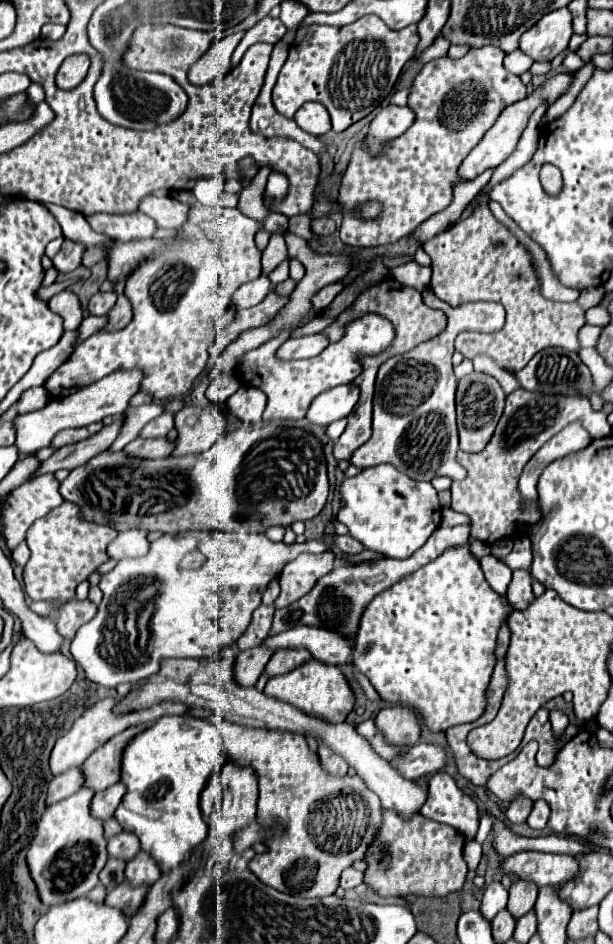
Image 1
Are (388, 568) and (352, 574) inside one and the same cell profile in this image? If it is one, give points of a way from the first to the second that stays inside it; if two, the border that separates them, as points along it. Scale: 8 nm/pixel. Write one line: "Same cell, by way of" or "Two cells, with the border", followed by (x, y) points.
Same cell, by way of (370, 574)

